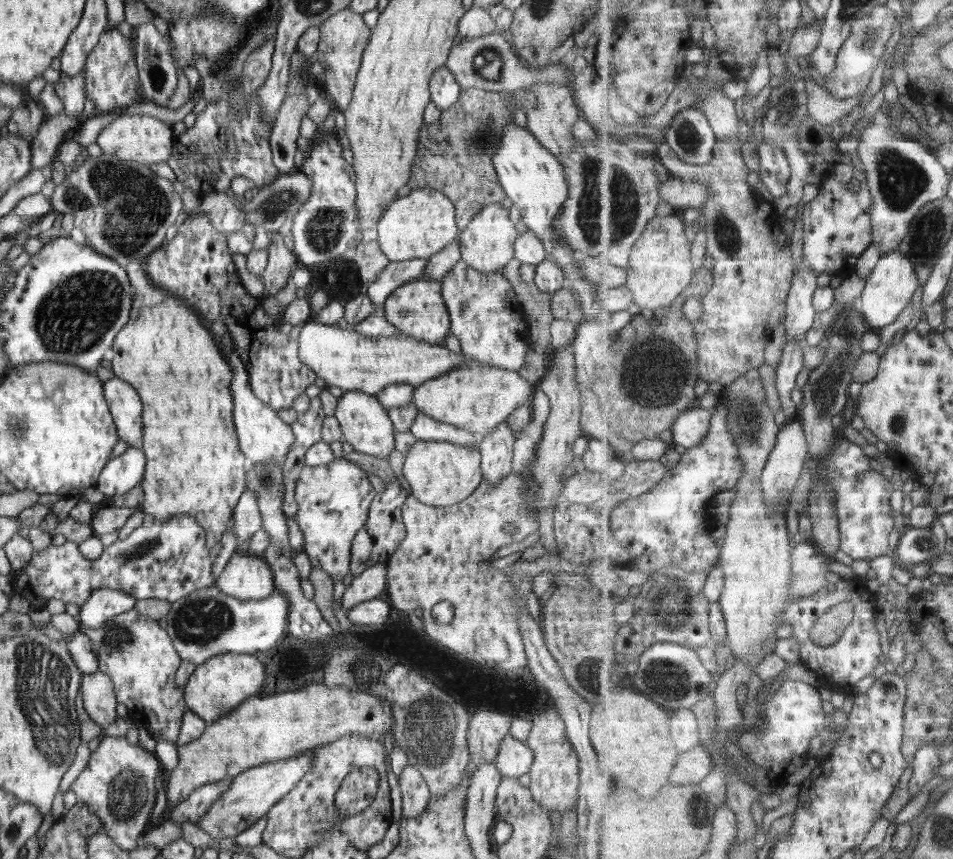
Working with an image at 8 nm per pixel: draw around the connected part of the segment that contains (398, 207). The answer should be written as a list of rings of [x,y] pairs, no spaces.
[[[422,188],[388,204],[377,224],[380,249],[390,261],[428,259],[454,242],[460,233],[456,226],[454,203],[438,190]]]

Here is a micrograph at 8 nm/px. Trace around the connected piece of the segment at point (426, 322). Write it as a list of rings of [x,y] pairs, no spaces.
[[[420,277],[399,286],[386,298],[384,314],[389,324],[406,337],[441,344],[450,332],[450,317],[442,298],[440,280]]]

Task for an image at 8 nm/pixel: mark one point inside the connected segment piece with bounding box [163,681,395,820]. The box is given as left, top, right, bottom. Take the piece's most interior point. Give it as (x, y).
(260, 730)

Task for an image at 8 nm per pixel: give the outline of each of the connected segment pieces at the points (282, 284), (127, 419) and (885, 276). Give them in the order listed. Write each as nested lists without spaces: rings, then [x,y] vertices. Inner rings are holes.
[[[279,231],[272,232],[269,246],[268,264],[261,276],[264,283],[263,298],[274,297],[286,288],[288,275],[292,276],[292,267],[297,258],[286,248]]]
[[[116,376],[103,384],[103,390],[118,429],[118,438],[126,441],[128,447],[142,446],[142,402],[138,398],[138,392]]]
[[[895,251],[886,254],[874,273],[866,280],[866,286],[861,298],[858,298],[853,306],[862,310],[866,318],[874,324],[879,331],[881,328],[894,324],[901,318],[902,313],[912,305],[914,294],[924,286],[920,282],[920,276],[916,272],[916,264],[904,253]]]

